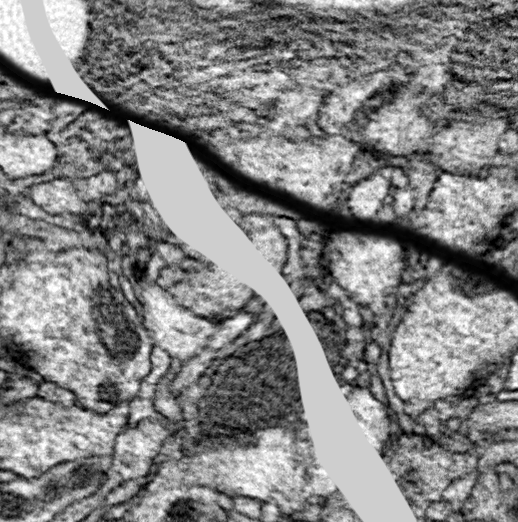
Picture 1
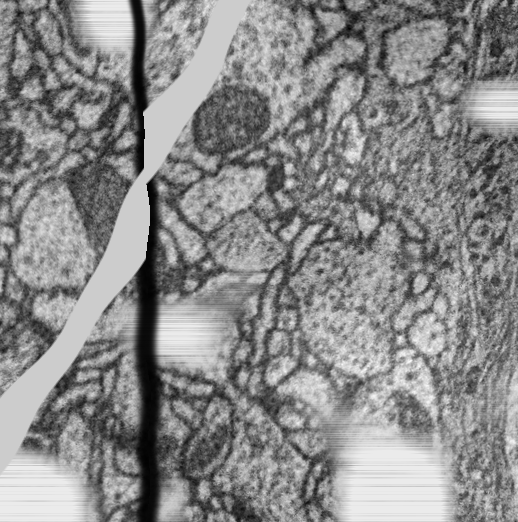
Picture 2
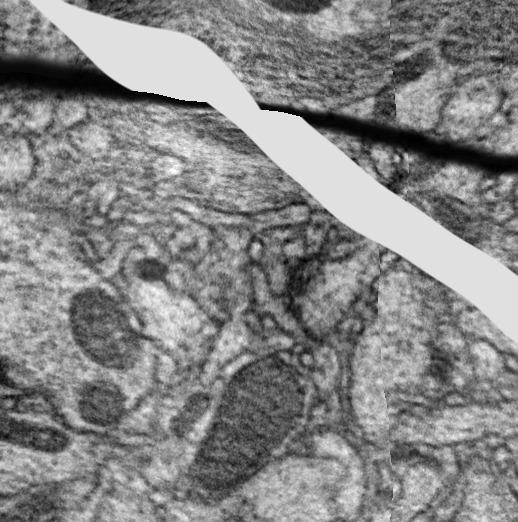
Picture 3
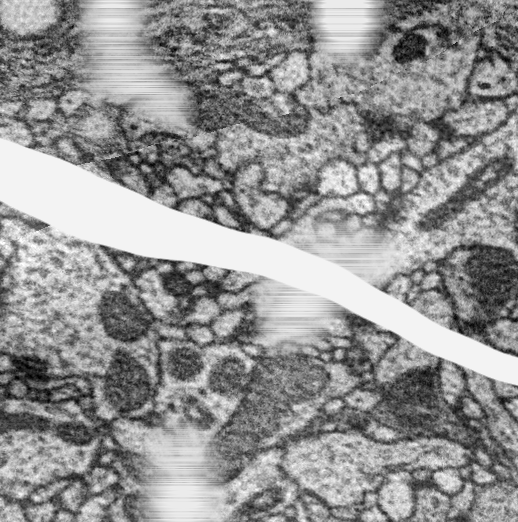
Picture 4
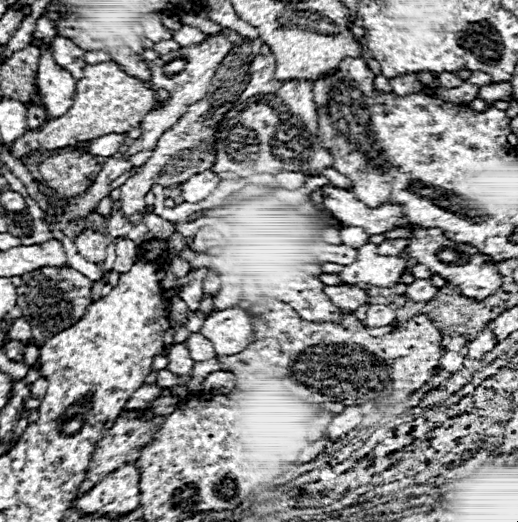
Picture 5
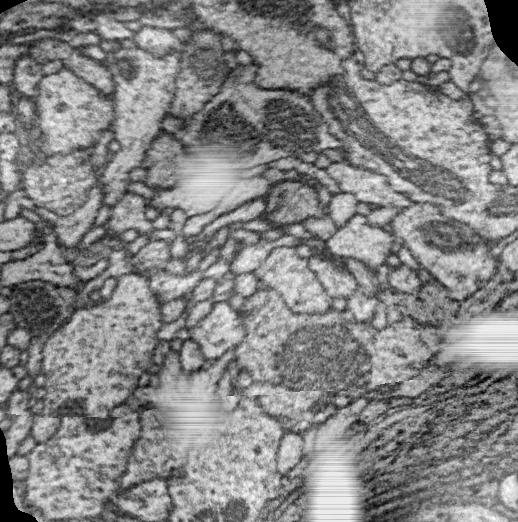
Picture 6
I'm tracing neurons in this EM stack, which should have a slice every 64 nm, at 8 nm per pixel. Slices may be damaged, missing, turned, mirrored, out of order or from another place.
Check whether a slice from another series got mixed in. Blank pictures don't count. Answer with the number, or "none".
none

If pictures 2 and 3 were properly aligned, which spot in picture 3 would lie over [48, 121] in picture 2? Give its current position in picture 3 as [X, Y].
[154, 521]

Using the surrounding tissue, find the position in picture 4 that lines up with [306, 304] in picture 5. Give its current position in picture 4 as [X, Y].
[258, 175]

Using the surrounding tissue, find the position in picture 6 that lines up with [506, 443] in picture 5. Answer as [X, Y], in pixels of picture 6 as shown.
[507, 425]

